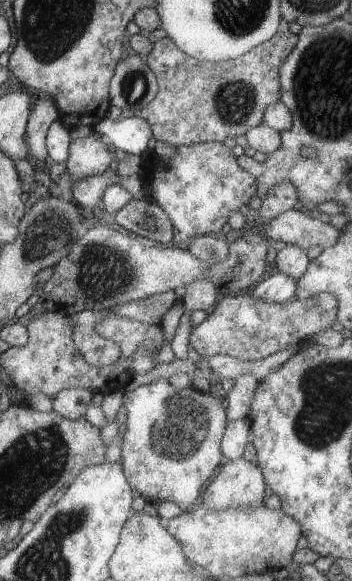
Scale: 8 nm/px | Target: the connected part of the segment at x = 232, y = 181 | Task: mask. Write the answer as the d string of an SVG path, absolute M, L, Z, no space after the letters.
M208 141L193 145L176 146L168 157L143 158L140 179L152 189L157 202L172 219L173 244L178 245L196 235L219 234L232 211L249 212L248 202L257 195L256 179L242 169L233 150L223 142Z

